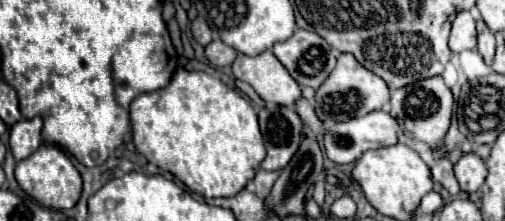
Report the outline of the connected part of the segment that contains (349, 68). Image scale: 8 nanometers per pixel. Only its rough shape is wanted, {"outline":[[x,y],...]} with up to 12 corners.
{"outline":[[340,53],[320,85],[320,121],[384,109],[384,79]]}

